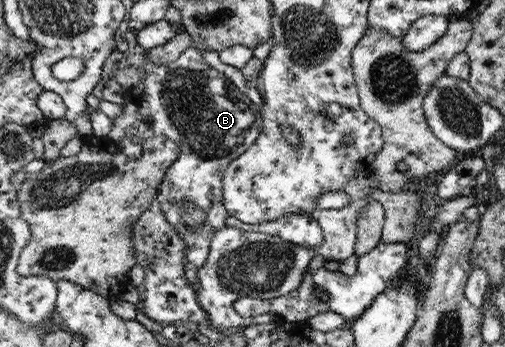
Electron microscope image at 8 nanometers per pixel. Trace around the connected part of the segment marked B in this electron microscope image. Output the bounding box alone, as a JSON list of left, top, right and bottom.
[107,45,262,286]

